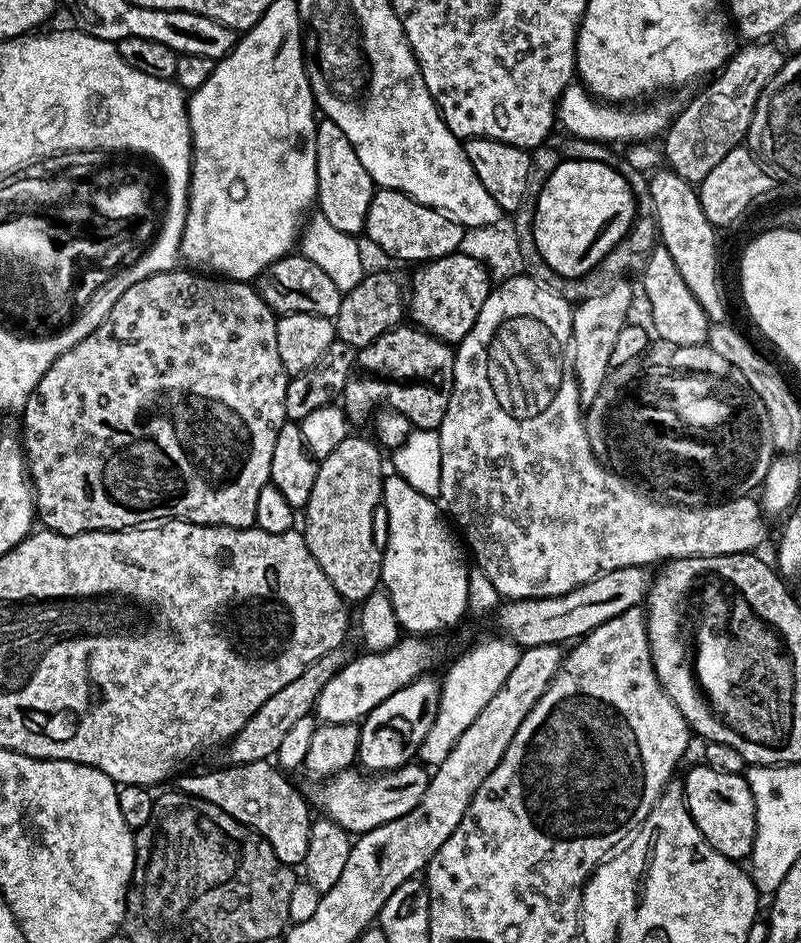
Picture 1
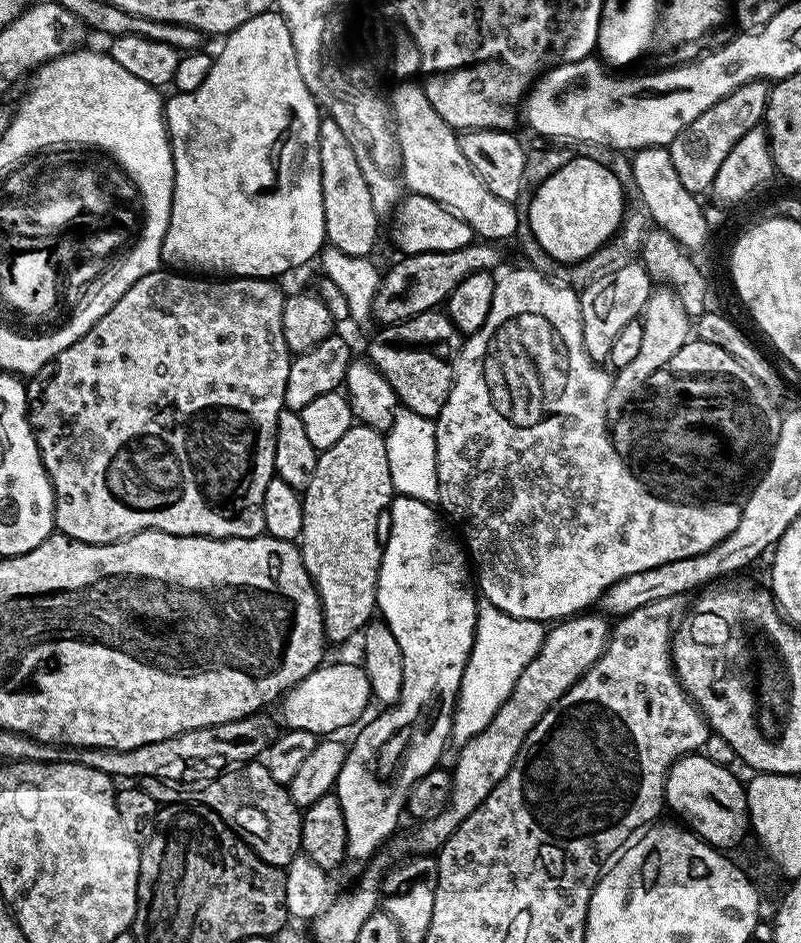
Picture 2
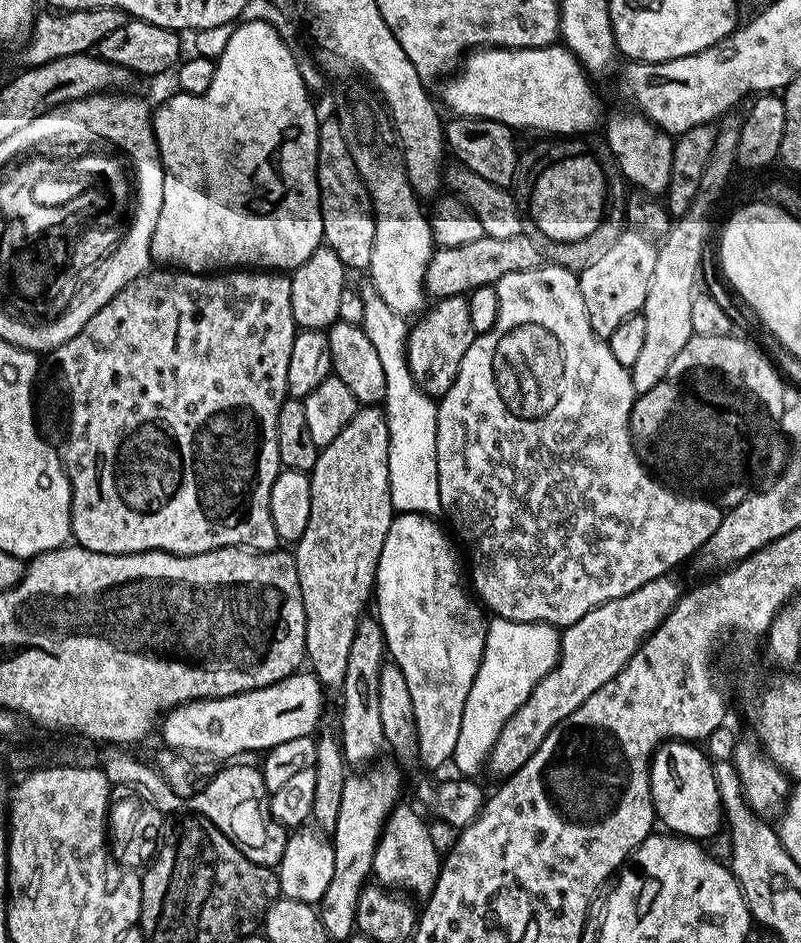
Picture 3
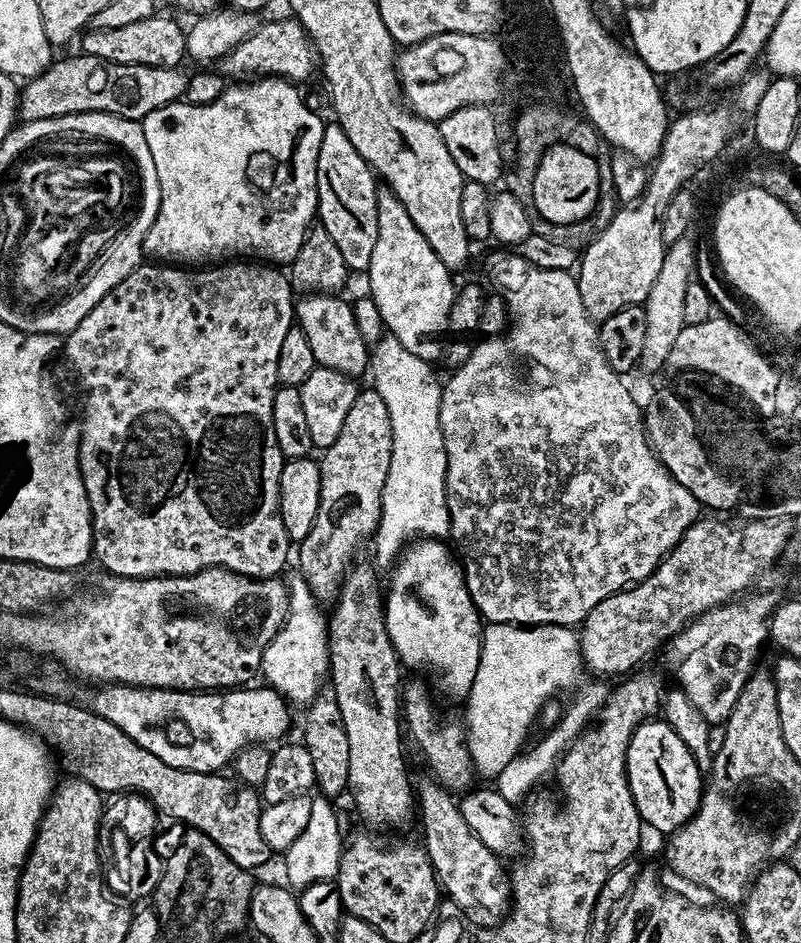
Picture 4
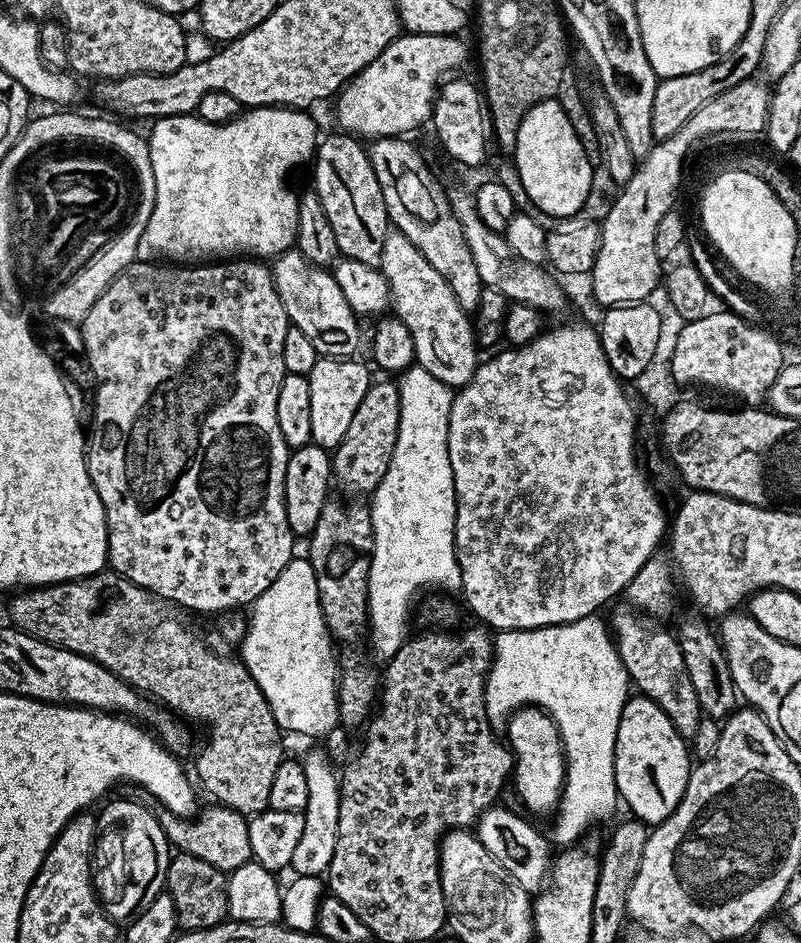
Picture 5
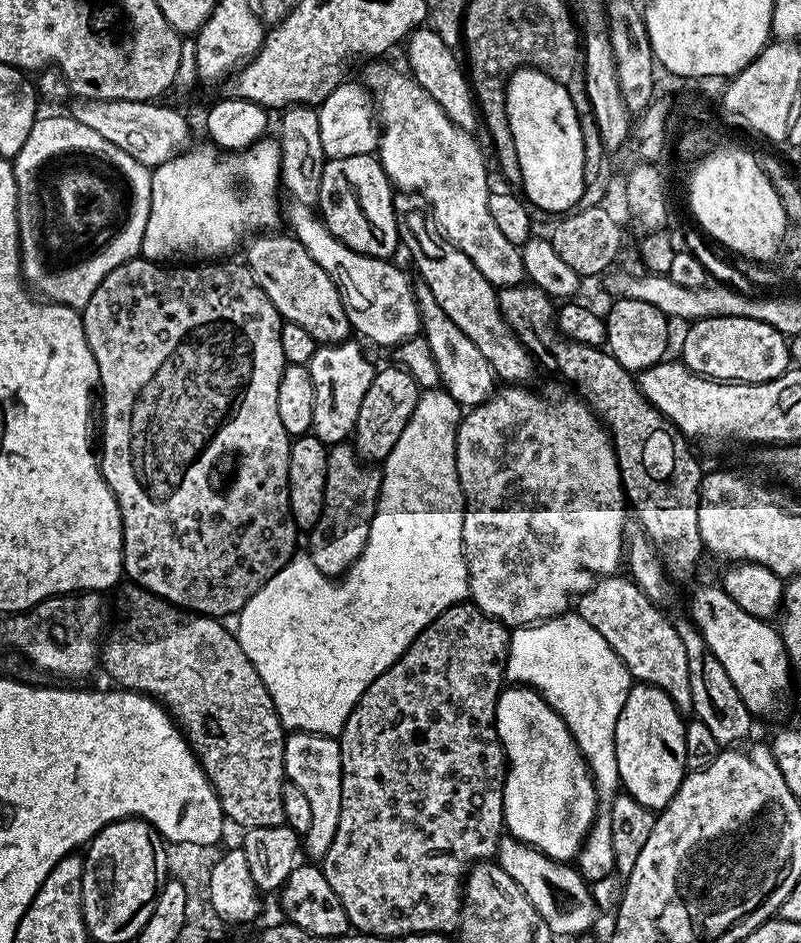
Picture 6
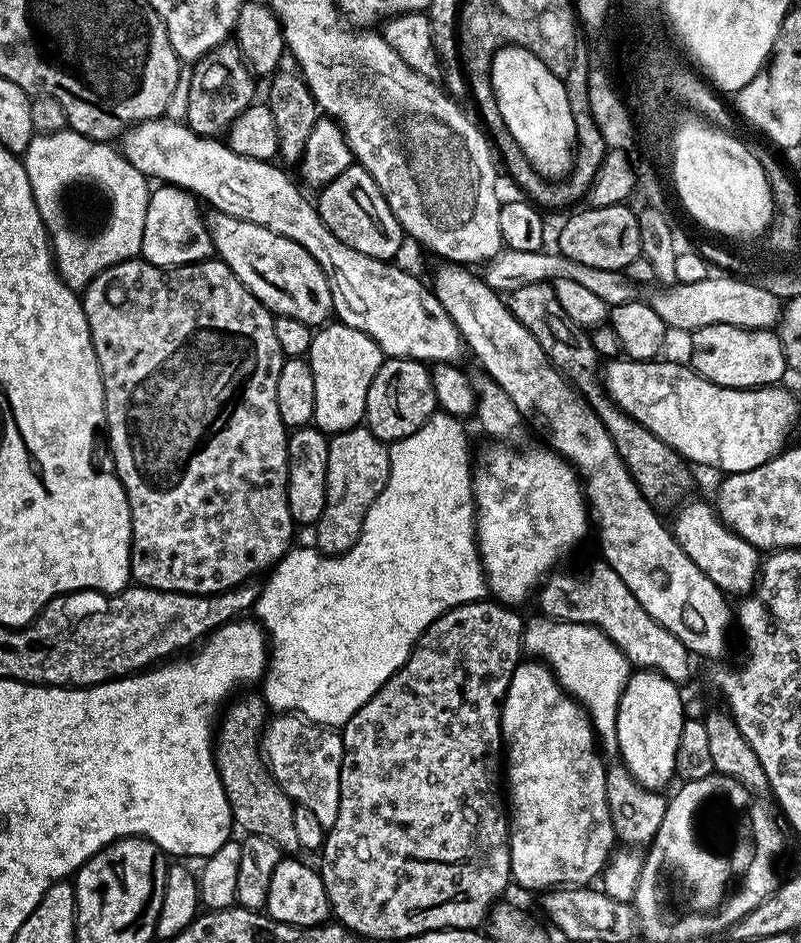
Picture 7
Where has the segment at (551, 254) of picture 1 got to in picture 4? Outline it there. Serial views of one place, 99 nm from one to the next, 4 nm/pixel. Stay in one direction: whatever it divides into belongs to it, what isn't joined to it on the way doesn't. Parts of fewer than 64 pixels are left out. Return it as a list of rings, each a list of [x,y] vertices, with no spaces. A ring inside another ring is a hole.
[[[555,144],[542,158],[538,166],[538,174],[534,174],[534,212],[537,217],[549,220],[554,226],[576,225],[587,218],[596,208],[599,198],[599,174],[596,157],[582,154],[582,150],[571,148],[565,144]]]

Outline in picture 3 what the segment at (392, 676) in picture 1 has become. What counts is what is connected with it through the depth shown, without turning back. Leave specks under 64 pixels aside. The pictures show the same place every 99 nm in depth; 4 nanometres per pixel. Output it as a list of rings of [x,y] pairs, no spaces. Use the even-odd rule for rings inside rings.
[[[297,670],[285,680],[265,688],[179,704],[163,717],[159,728],[169,749],[181,754],[201,752],[204,756],[224,760],[220,762],[228,762],[243,757],[240,756],[243,752],[260,754],[278,746],[278,742],[312,736],[324,712],[324,695],[326,692],[318,677],[311,671]]]

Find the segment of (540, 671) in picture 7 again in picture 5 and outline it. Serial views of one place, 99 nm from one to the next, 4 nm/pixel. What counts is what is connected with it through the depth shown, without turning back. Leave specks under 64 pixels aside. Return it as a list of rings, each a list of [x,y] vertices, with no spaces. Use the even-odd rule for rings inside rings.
[[[526,707],[513,712],[506,721],[507,747],[514,757],[514,780],[520,800],[532,812],[548,812],[557,807],[564,790],[566,757],[556,723],[543,708]]]

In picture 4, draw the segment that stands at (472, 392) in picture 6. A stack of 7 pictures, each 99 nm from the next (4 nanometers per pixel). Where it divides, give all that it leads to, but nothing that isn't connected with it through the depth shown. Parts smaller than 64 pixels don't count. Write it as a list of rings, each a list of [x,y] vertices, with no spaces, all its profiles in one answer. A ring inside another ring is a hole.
[[[377,187],[376,201],[378,202],[378,242],[374,242],[374,255],[370,257],[370,266],[366,273],[369,288],[367,291],[382,314],[385,329],[394,338],[398,338],[398,342],[402,342],[402,346],[406,346],[410,354],[418,354],[418,358],[436,362],[439,356],[441,359],[442,348],[432,344],[432,340],[438,339],[443,334],[444,320],[446,324],[446,317],[456,300],[458,291],[457,285],[452,285],[453,273],[444,265],[442,258],[438,258],[438,254],[430,250],[430,242],[422,238],[422,230],[414,226],[414,218],[406,214],[406,206],[398,202],[398,198],[388,187]]]

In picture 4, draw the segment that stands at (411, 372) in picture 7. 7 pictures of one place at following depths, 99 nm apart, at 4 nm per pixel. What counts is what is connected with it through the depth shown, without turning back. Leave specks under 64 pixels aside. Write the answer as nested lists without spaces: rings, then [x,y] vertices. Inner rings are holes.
[[[375,387],[357,391],[354,406],[342,422],[342,431],[330,447],[323,449],[318,463],[322,474],[322,492],[318,494],[318,514],[310,534],[299,541],[299,575],[308,583],[317,601],[335,601],[344,575],[357,559],[356,551],[371,541],[380,525],[380,499],[390,470],[392,457],[392,427],[390,410],[382,402]],[[356,556],[356,557],[355,557]]]

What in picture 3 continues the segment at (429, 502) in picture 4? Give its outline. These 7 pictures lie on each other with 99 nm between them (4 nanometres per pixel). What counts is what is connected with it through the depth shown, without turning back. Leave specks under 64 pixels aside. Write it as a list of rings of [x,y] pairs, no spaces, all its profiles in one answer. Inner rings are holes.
[[[371,286],[359,289],[364,300],[364,323],[362,325],[366,338],[370,338],[374,350],[378,350],[378,359],[382,362],[382,371],[386,374],[386,394],[383,409],[388,417],[388,473],[390,474],[390,498],[397,513],[420,512],[424,516],[435,517],[440,512],[440,495],[438,494],[438,474],[436,473],[436,409],[437,401],[425,394],[423,388],[414,382],[408,369],[406,342],[408,341],[409,321],[386,306],[382,298]]]

